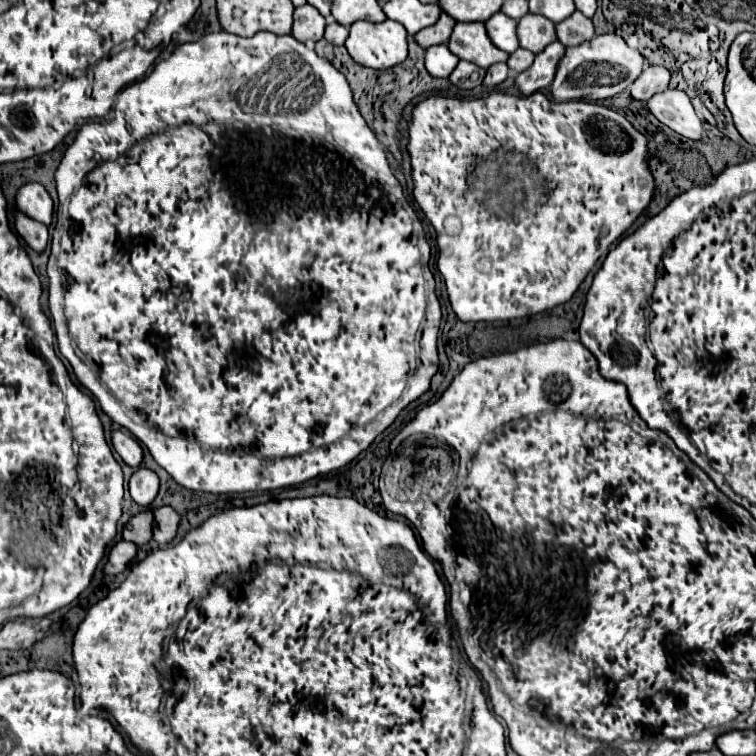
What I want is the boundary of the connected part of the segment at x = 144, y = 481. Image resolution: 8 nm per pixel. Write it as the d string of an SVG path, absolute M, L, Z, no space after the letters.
M138 468L130 478L130 496L138 506L150 506L156 498L158 490L158 476L152 470Z

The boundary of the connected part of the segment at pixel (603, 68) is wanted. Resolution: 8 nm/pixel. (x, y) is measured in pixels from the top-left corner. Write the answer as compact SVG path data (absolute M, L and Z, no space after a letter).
M602 34L594 36L592 40L566 48L562 60L558 62L556 76L550 84L552 98L556 102L570 102L570 100L604 100L612 98L614 94L626 90L632 86L632 82L640 76L644 70L646 60L638 50L628 48L628 44L618 34Z

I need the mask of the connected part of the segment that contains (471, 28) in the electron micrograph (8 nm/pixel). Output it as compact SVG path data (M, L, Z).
M458 22L448 40L448 48L458 60L472 62L480 68L508 60L508 54L490 42L482 22Z

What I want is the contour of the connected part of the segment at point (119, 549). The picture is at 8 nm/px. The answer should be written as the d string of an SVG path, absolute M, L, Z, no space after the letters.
M118 542L110 548L108 562L104 564L104 574L120 574L126 570L130 560L136 556L136 546L132 542Z

